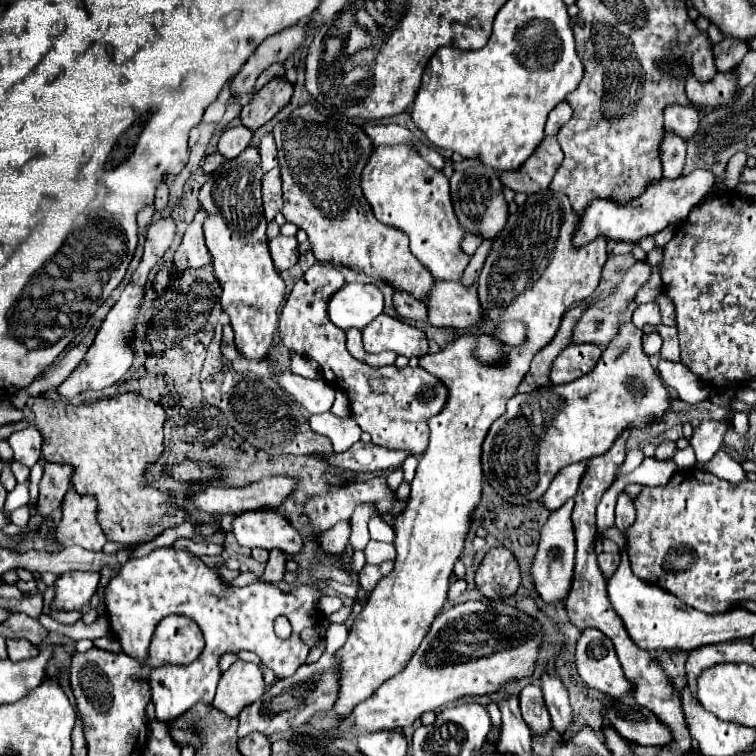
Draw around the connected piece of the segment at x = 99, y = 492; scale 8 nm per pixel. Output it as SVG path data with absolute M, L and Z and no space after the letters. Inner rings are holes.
M125 392L117 398L101 398L89 406L51 406L45 394L31 396L27 406L33 412L35 426L43 432L43 458L47 462L67 462L75 468L73 486L79 494L95 496L99 502L97 520L109 540L121 544L143 544L157 538L163 530L179 526L191 518L161 496L155 486L145 486L143 474L149 462L159 460L163 452L165 410L137 392Z

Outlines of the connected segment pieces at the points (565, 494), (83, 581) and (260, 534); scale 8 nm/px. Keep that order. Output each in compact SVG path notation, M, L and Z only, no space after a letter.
M577 462L575 466L565 466L553 480L547 492L541 498L541 504L547 510L557 510L565 504L565 500L573 498L577 494L577 486L585 474L585 462Z
M65 572L55 582L53 610L81 610L87 606L99 586L101 572Z
M247 510L233 518L233 534L247 548L279 548L287 556L299 554L303 546L299 532L275 510Z

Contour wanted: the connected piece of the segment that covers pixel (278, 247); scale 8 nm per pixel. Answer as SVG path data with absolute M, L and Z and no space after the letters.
M277 236L277 238L269 240L269 250L271 250L271 258L279 270L289 270L299 262L299 244L297 244L295 236L291 236L291 238Z

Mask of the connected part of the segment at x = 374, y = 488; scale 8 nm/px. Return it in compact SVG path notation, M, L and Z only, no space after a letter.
M375 476L375 478L367 480L367 482L349 482L349 484L339 484L339 486L337 484L327 486L327 492L307 498L305 516L313 522L313 528L317 532L323 532L325 528L335 526L341 520L349 522L357 504L371 504L379 516L387 516L389 514L393 518L397 518L407 508L407 500L399 500L397 498L395 490L389 488L387 478L385 476Z

